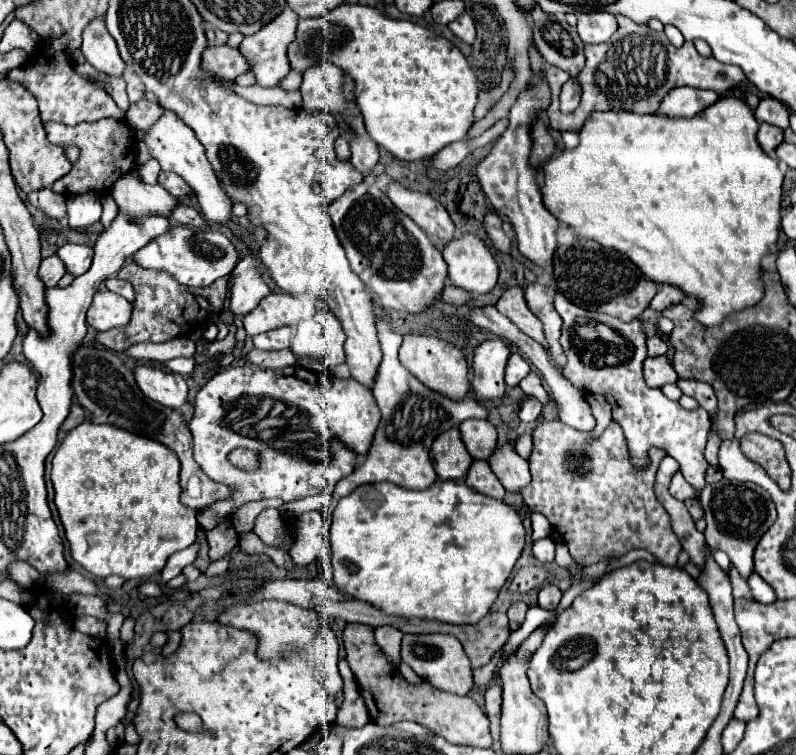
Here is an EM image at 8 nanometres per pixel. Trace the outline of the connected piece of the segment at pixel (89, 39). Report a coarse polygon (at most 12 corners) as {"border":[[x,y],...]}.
{"border":[[104,18],[82,32],[82,54],[100,72],[122,76],[124,62]]}

